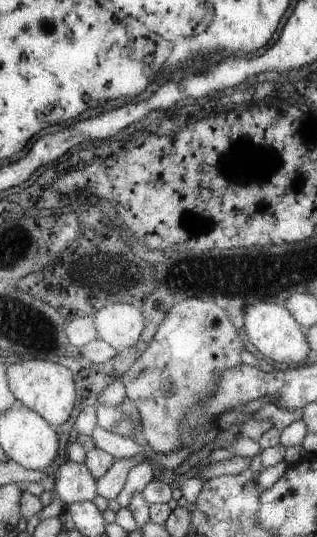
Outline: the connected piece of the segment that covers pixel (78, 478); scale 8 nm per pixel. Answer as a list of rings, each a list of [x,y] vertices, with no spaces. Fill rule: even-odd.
[[[65,462],[53,475],[53,482],[56,494],[65,506],[92,501],[96,496],[96,481],[83,463]]]

